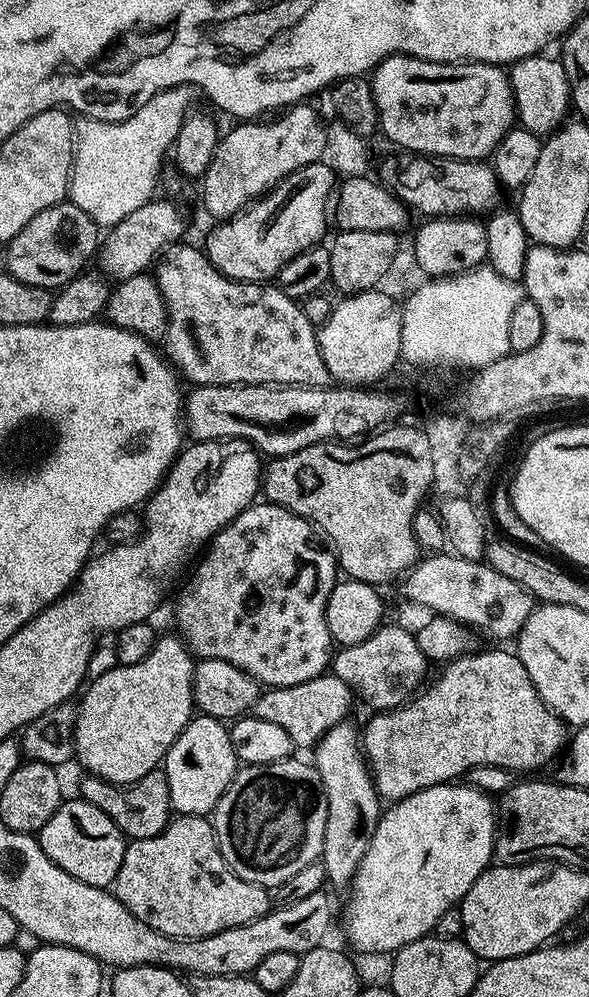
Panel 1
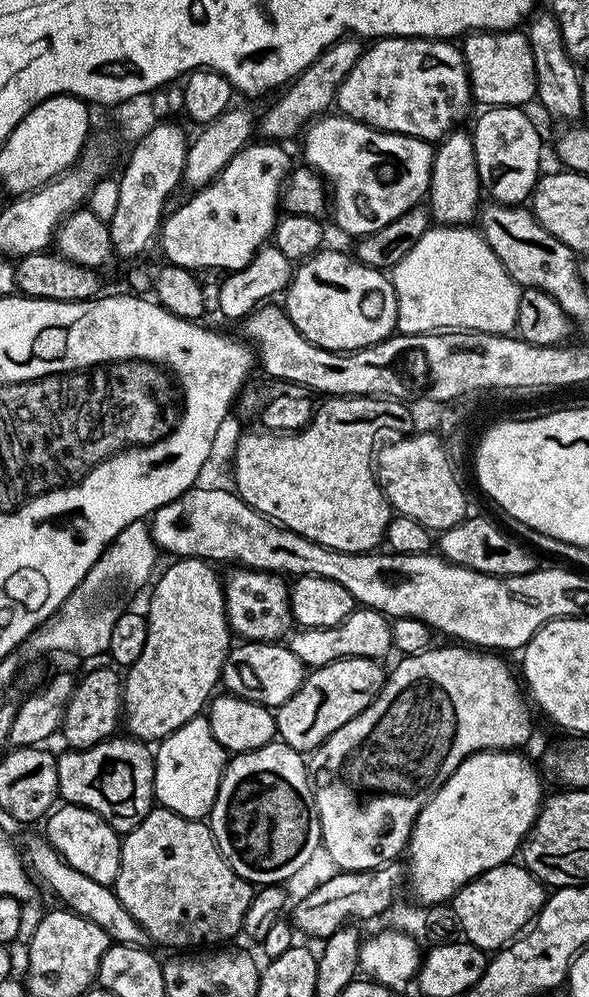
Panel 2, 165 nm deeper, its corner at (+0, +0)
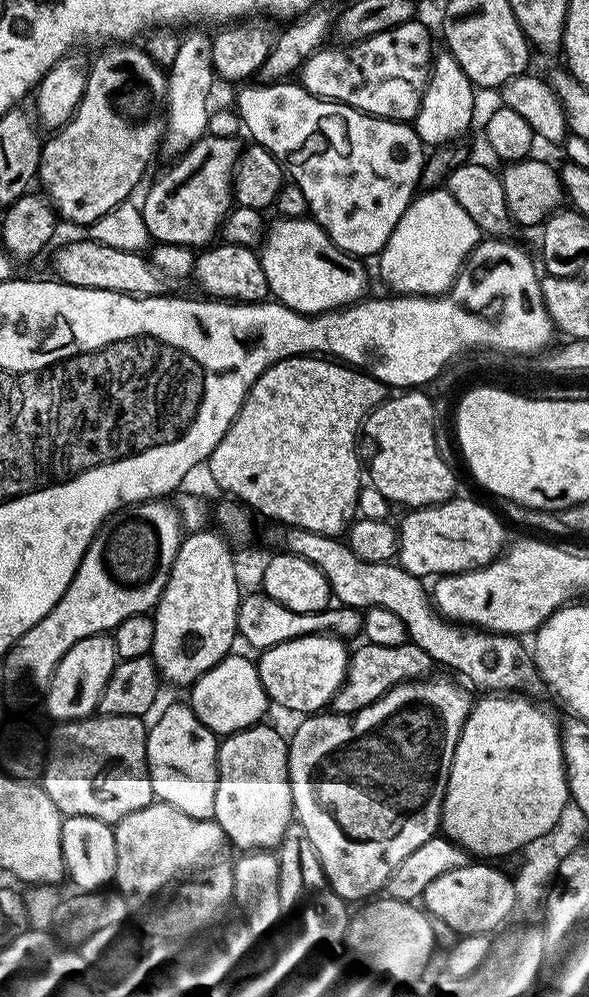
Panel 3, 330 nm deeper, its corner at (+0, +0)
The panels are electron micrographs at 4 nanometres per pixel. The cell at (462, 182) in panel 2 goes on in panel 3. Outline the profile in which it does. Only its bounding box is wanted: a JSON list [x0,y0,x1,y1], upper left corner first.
[414,50,477,146]

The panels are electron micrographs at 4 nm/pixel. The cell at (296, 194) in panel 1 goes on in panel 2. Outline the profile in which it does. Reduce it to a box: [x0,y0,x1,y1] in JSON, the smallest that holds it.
[158,142,290,273]

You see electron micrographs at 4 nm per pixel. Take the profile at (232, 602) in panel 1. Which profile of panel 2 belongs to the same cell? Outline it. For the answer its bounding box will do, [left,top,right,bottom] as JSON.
[223,567,293,642]

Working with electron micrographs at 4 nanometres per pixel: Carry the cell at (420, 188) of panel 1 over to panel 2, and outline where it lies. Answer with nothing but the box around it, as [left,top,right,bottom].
[303,114,434,238]

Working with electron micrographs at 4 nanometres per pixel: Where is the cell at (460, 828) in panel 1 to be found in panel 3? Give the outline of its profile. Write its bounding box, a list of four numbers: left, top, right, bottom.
[442,694,569,858]

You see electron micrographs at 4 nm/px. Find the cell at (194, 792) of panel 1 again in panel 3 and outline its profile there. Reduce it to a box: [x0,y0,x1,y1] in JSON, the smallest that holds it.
[148,703,218,820]

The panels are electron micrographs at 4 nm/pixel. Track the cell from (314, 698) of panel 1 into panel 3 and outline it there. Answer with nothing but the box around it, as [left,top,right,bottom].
[331,642,434,714]

